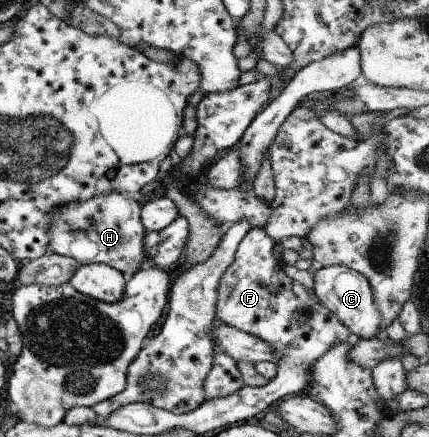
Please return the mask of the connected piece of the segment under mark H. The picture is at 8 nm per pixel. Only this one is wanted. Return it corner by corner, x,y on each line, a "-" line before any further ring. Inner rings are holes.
118,191
99,195
85,202
72,202
56,207
50,223
49,252
73,257
82,265
105,263
116,268
128,281
147,256
144,238
147,233
140,212
141,201
131,199

